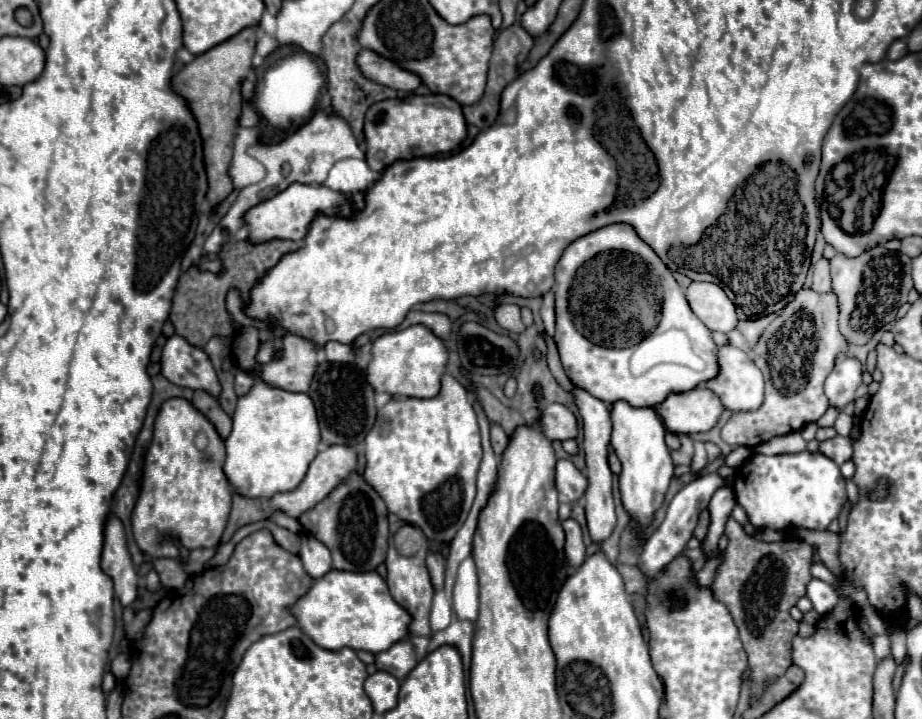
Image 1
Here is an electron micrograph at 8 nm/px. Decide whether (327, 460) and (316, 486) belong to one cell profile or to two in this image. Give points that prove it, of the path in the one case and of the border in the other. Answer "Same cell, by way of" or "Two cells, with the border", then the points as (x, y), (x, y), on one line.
Same cell, by way of (323, 474)

